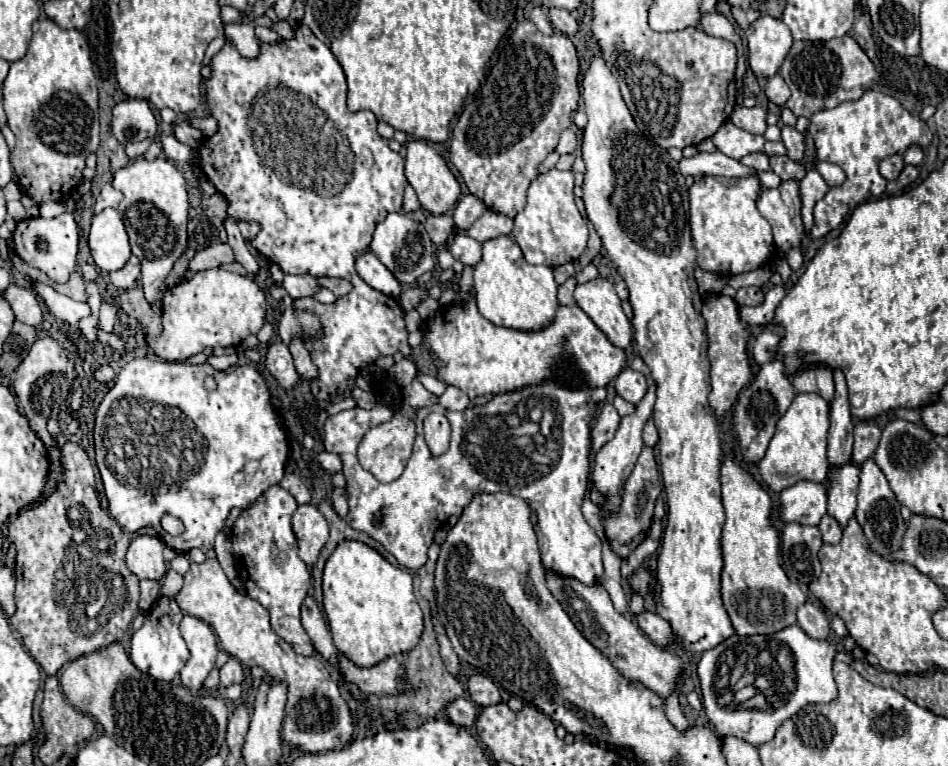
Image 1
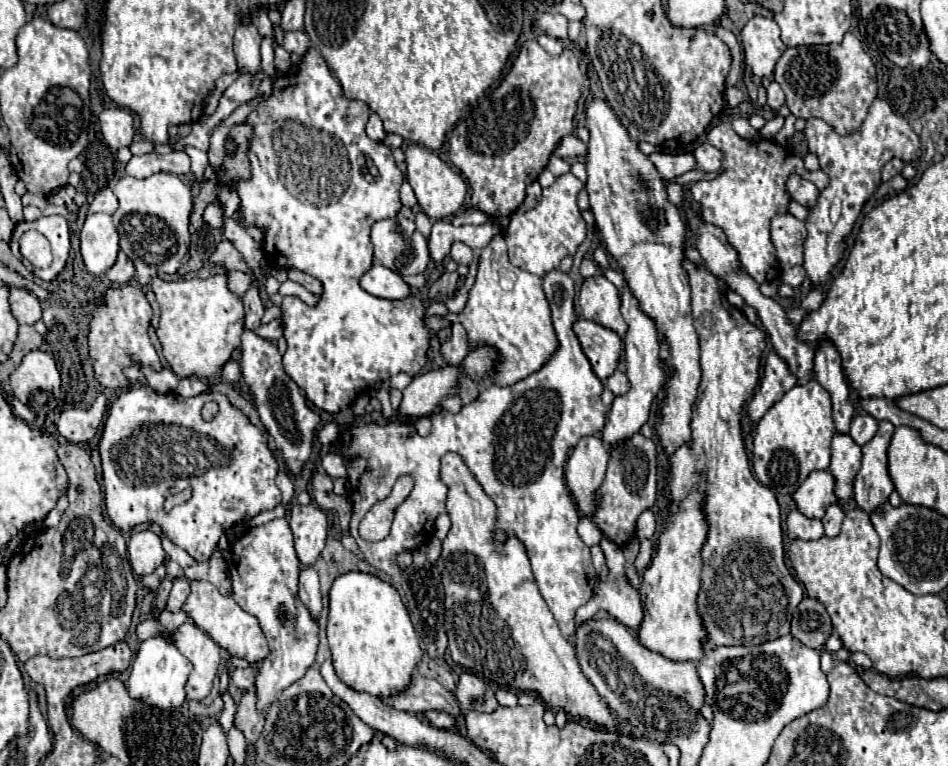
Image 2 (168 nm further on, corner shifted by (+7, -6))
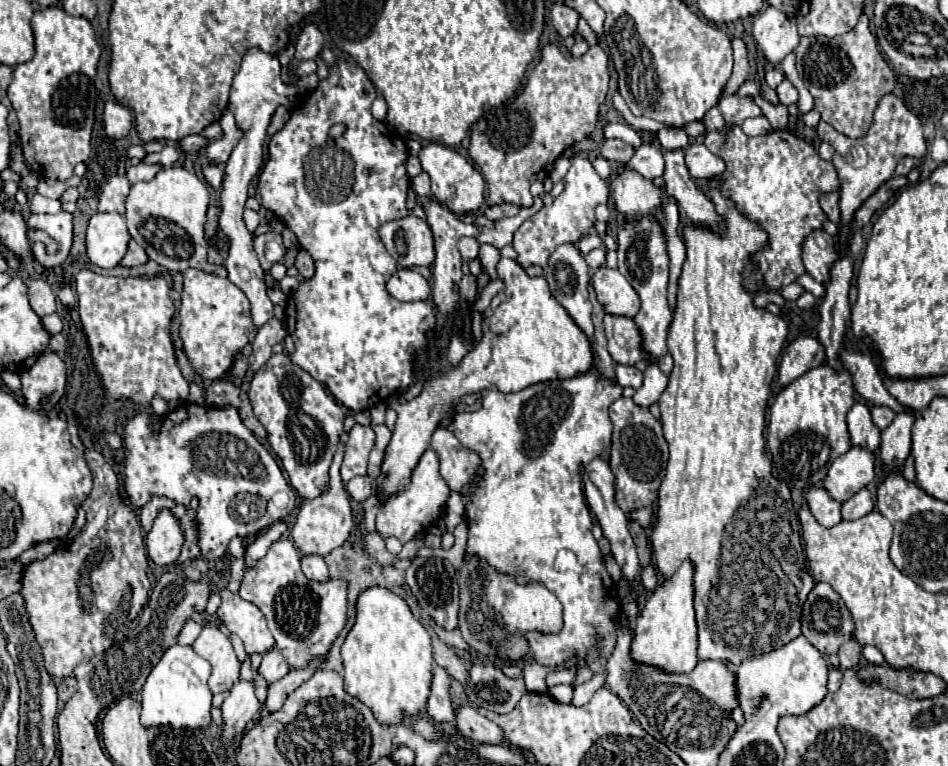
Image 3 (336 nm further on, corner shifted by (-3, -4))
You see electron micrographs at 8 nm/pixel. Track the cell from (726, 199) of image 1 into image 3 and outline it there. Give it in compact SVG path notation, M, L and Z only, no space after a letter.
M741 127L709 131L705 147L727 163L727 169L715 177L717 189L733 201L741 215L759 223L769 237L767 245L755 253L755 261L759 269L763 269L769 289L779 291L793 283L805 273L799 257L803 237L811 233L811 229L821 229L825 221L825 213L821 211L817 197L839 189L839 177L833 163L823 161L809 143L789 131L771 131L761 137L749 137Z

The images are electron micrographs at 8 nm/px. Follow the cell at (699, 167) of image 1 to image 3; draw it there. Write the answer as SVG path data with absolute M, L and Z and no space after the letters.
M643 143L635 155L629 159L627 163L631 169L635 169L637 173L641 173L647 179L655 179L661 177L665 171L665 159L663 159L663 151L655 145Z

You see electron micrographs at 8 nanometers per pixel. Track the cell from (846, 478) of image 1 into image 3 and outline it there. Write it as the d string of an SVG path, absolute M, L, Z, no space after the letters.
M855 403L851 407L851 411L847 413L847 427L849 427L849 437L853 447L863 447L871 453L879 449L881 431L873 425L869 407L865 403Z

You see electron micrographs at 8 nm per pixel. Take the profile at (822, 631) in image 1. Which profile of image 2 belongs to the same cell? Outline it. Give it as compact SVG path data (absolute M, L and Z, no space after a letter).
M805 597L793 613L791 635L805 647L821 651L831 631L833 623L829 619L829 613L825 611L825 605L817 599Z

